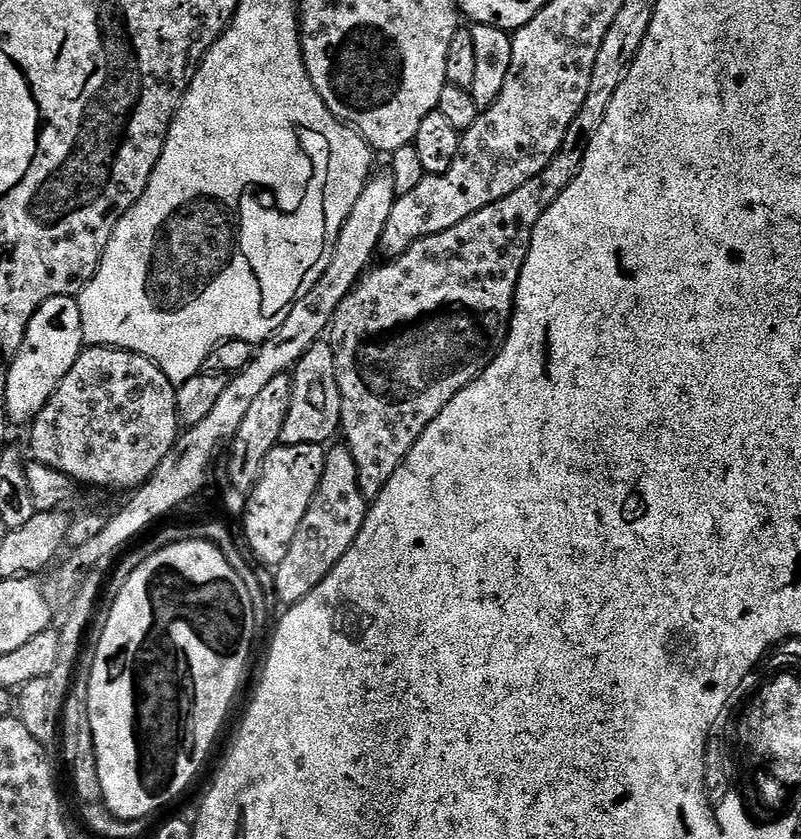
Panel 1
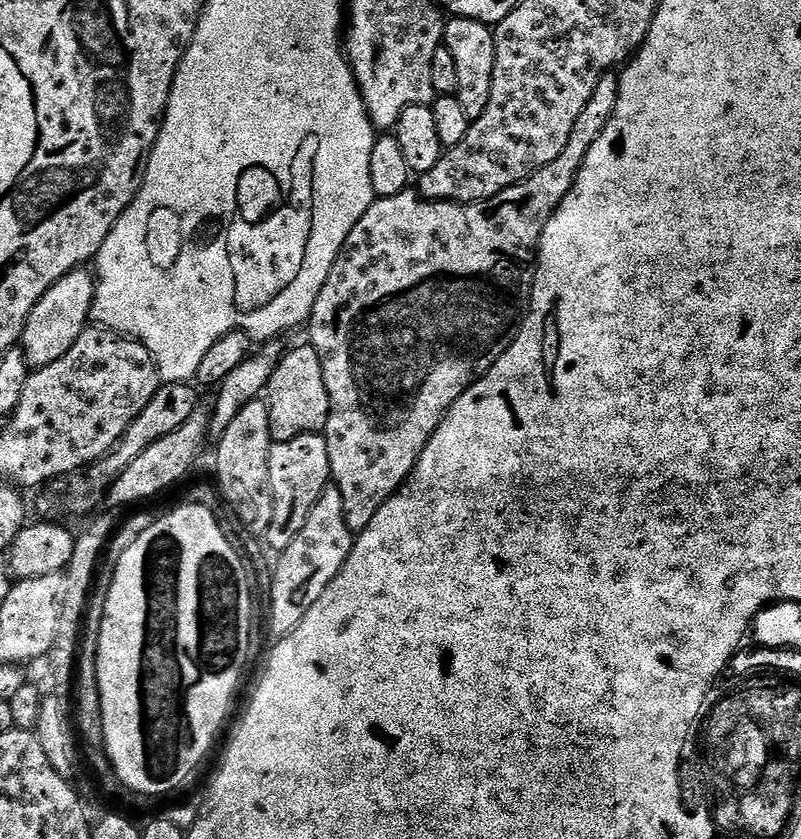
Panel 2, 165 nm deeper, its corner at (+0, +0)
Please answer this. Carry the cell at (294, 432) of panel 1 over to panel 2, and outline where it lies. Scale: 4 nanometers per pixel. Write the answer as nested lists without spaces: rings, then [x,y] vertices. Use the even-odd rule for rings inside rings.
[[[304,342],[301,348],[292,348],[279,357],[275,371],[268,380],[266,399],[270,410],[270,434],[275,443],[290,442],[308,432],[323,433],[330,414],[330,398],[326,390],[326,378],[322,374],[322,362],[311,343]]]

